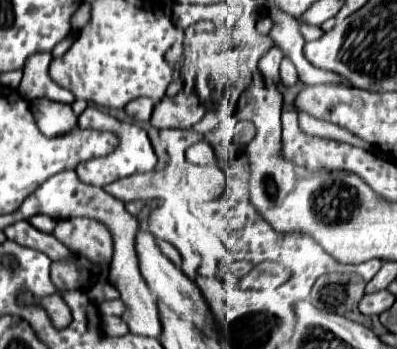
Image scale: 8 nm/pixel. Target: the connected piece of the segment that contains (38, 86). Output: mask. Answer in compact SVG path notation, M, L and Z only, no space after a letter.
M37 53L29 57L29 63L23 67L21 81L21 97L27 101L33 99L49 99L57 103L73 103L75 97L71 91L55 85L47 73L51 61L51 53Z

